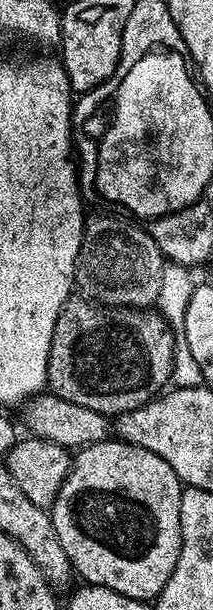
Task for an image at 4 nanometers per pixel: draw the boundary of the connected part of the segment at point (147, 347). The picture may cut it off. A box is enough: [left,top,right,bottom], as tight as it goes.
[47,296,175,416]

